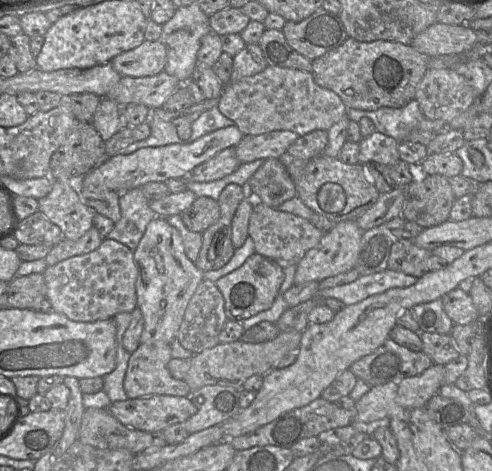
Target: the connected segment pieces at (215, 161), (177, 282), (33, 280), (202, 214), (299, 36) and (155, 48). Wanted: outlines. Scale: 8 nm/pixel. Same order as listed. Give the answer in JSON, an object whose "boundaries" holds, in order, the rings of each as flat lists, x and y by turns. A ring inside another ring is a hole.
{"boundaries":[[[229,147,208,161,196,166,189,174,189,179,195,182,211,182,233,173,240,165,235,147]],[[160,216,147,225,133,254,138,267,137,306,144,319,140,343,165,342,170,345,177,337,190,298,203,280,203,271,187,257,176,228]],[[42,273,16,276,8,285,9,308,32,309,46,299,46,284]],[[197,197,180,216,189,230,202,233,218,221,220,217,219,204,217,200,209,197]],[[319,9,300,22,286,21,282,33,292,49,311,61,348,39,339,15,324,9]],[[144,41,135,49,116,56,110,62,122,77,143,78,155,76,165,70,167,52,160,41]]]}

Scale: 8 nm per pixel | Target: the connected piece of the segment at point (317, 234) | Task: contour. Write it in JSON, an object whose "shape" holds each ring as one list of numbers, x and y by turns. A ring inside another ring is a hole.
{"shape":[[259,203,253,206,248,234,254,242,255,253,281,265,298,265,305,254,319,244,324,232,304,218]]}

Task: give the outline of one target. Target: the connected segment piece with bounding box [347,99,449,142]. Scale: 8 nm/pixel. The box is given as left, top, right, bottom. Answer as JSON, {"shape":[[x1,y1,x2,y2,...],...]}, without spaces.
{"shape":[[414,99,400,108,381,107,375,111,348,109,347,117,350,121,356,122,361,118,368,118,373,122,377,132,390,136,398,142,406,140,413,130,438,133,445,130,449,124,427,119]]}

